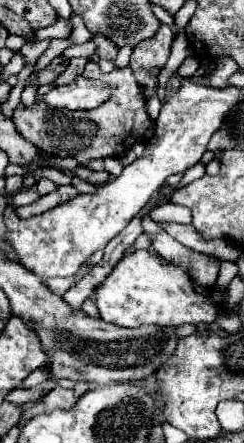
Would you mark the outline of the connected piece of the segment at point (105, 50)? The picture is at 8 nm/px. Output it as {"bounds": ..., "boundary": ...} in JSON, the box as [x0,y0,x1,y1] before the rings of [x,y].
{"bounds":[93,35,119,61],"boundary":[[[103,35],[93,37],[93,43],[95,43],[95,53],[97,53],[101,59],[115,61],[117,51],[119,51],[119,49],[115,47],[115,43],[107,43],[107,39],[103,39]]]}

